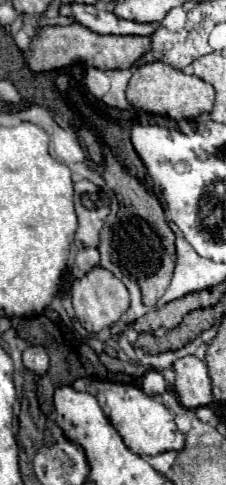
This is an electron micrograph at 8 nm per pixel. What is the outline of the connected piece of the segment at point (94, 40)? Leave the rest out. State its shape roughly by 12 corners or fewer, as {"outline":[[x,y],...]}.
{"outline":[[82,24],[40,28],[24,56],[34,72],[76,60],[130,68],[146,36],[102,36]]}

